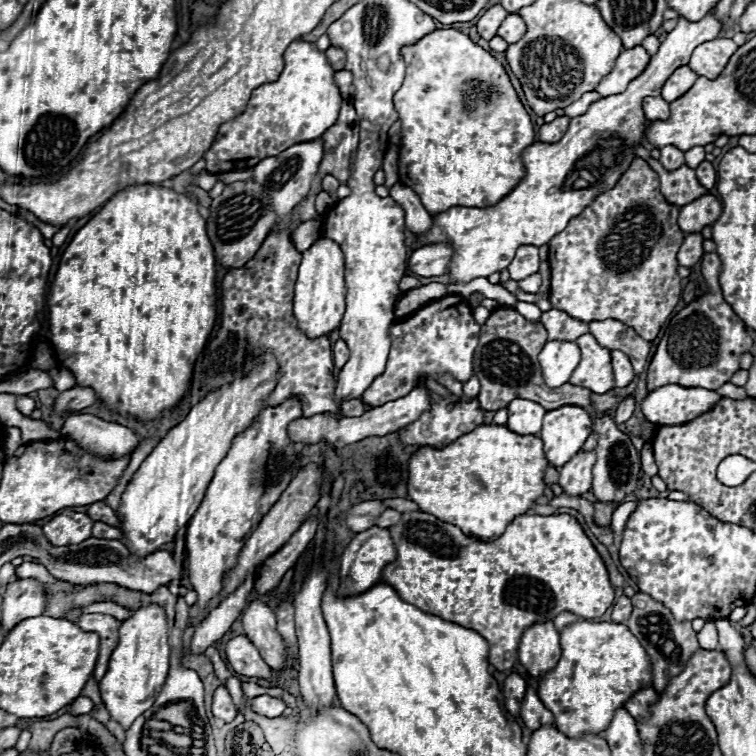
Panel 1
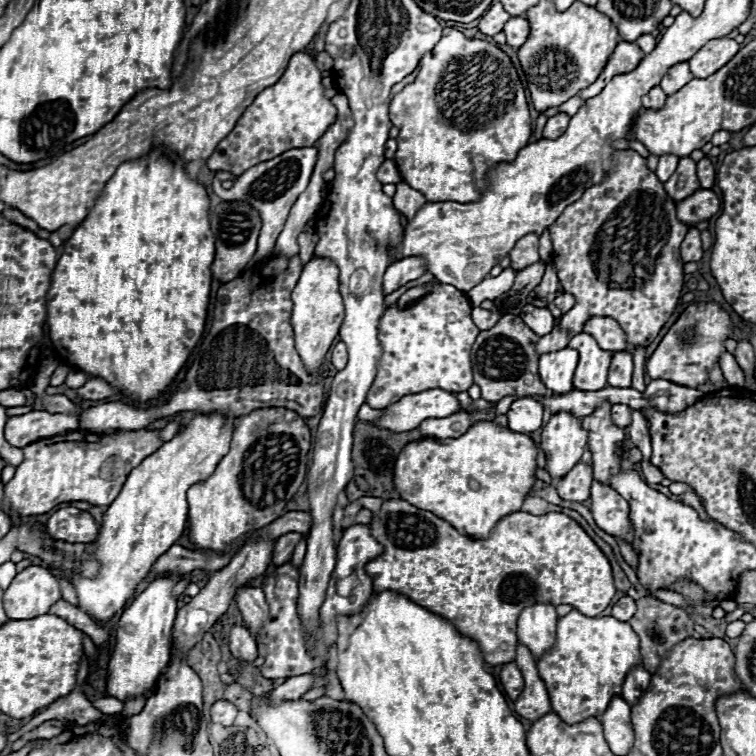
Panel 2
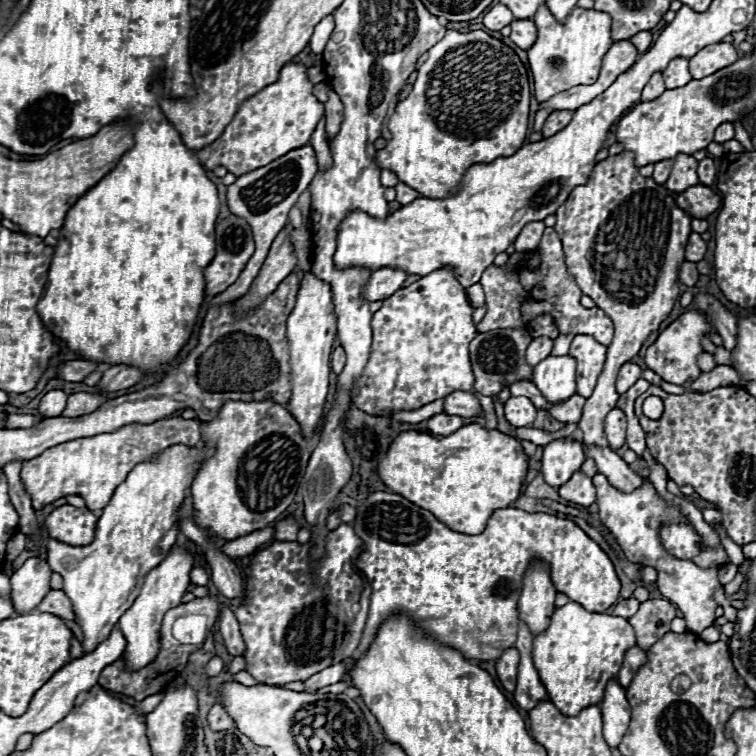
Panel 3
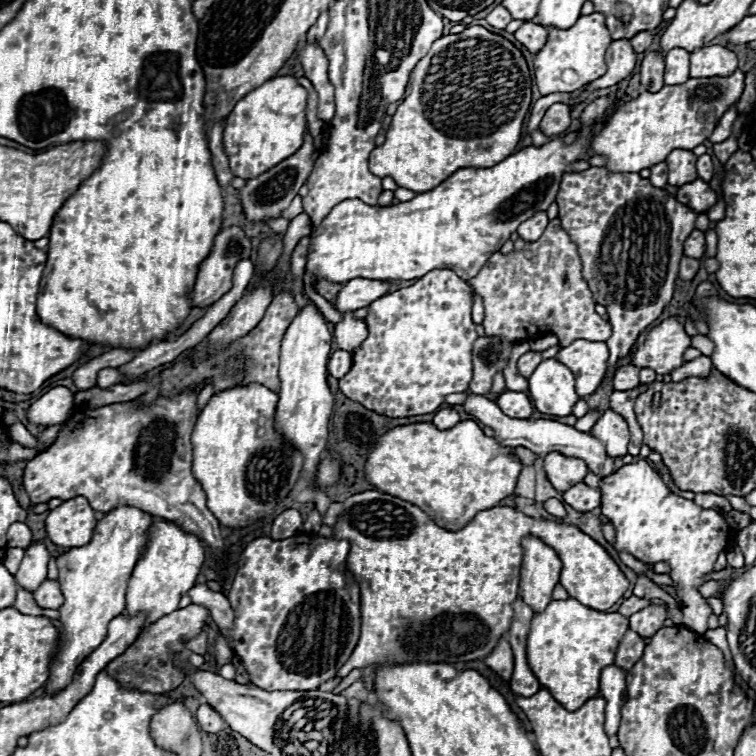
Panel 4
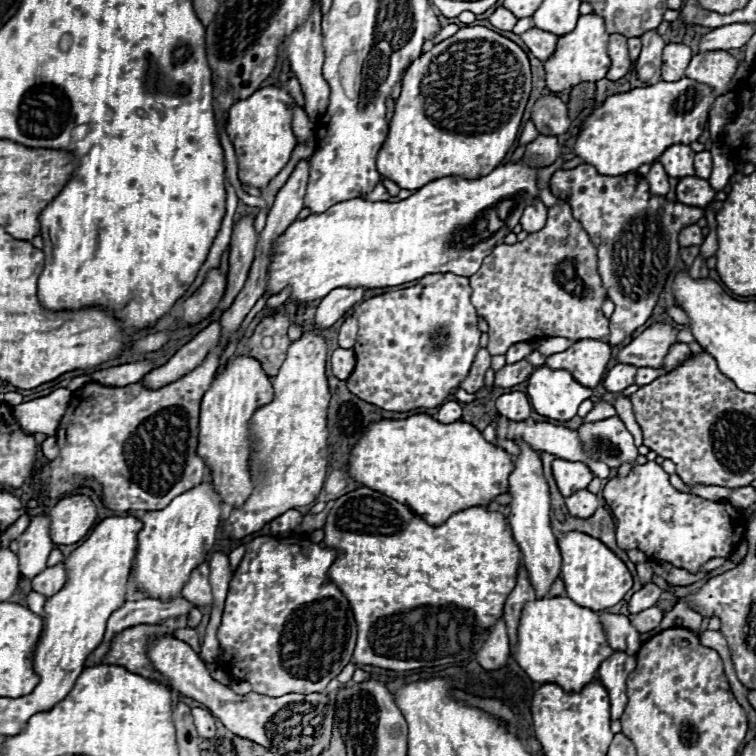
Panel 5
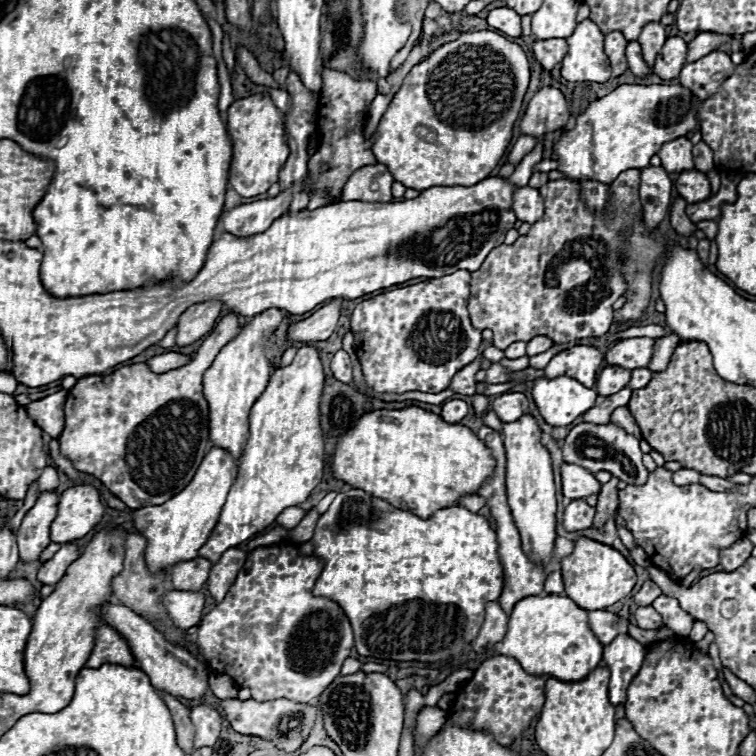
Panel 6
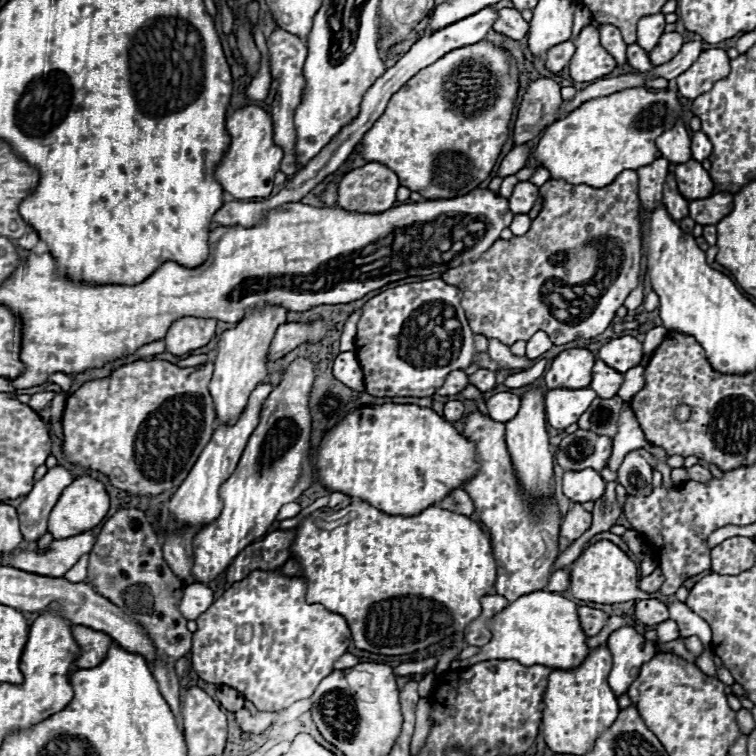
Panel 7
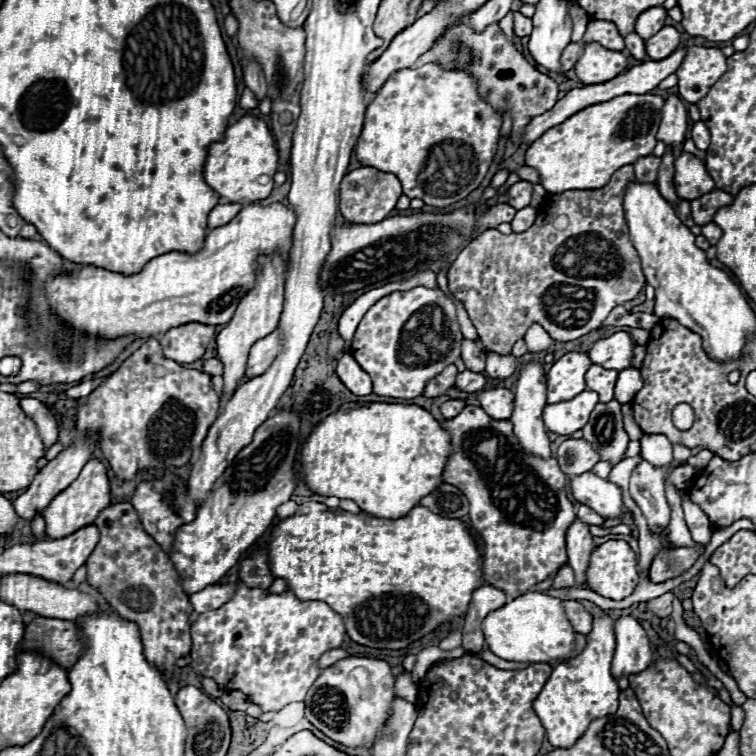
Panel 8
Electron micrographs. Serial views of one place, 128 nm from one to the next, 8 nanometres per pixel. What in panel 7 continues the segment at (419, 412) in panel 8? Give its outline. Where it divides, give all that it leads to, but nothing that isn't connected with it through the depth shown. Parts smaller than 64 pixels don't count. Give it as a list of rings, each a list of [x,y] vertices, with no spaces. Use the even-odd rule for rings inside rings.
[[[384,404],[354,410],[346,414],[338,426],[328,430],[318,448],[316,468],[322,486],[330,488],[332,492],[362,498],[382,512],[416,516],[418,512],[424,512],[428,506],[446,498],[452,490],[462,488],[466,480],[478,474],[480,464],[476,460],[476,444],[464,438],[434,410],[414,404]]]

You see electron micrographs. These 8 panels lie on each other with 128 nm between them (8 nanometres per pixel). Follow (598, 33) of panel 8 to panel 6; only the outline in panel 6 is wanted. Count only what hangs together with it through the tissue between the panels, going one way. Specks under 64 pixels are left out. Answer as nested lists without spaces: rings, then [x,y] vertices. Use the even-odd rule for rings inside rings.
[[[622,32],[606,34],[604,50],[606,50],[606,54],[610,58],[610,64],[612,64],[612,78],[618,78],[620,74],[624,74],[628,70],[626,56],[624,56],[626,44],[628,44],[628,40],[622,36]]]

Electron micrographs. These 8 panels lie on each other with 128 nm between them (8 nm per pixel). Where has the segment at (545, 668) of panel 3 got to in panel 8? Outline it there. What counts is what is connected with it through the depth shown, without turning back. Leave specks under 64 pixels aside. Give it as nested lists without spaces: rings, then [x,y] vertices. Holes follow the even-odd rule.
[[[528,592],[502,608],[490,612],[482,622],[482,632],[488,648],[502,660],[508,662],[550,662],[568,660],[574,656],[576,632],[566,618],[564,602],[560,598]]]

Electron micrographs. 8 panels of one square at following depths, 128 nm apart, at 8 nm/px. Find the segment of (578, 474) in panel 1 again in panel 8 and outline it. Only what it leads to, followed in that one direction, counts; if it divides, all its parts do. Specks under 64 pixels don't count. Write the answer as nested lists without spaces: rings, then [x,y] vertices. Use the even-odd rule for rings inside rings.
[[[576,518],[566,530],[566,550],[568,550],[568,566],[574,568],[576,572],[576,584],[586,586],[586,570],[594,544],[590,526],[580,518]]]

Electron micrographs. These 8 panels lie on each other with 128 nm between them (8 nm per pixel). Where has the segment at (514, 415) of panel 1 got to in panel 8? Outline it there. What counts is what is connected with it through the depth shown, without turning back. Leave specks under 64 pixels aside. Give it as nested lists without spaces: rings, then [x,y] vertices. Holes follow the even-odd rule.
[[[506,388],[482,390],[478,394],[478,402],[494,420],[508,420],[514,410],[514,394]]]

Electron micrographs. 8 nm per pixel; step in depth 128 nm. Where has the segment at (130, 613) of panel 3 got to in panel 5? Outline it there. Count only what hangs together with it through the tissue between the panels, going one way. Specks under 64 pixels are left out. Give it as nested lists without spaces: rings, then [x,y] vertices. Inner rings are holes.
[[[208,478],[208,482],[202,482],[200,486],[192,488],[190,492],[184,492],[182,496],[176,496],[164,510],[154,512],[132,512],[136,518],[142,520],[142,530],[138,532],[138,554],[136,554],[136,566],[132,570],[134,586],[144,592],[148,598],[160,598],[160,600],[174,600],[180,596],[182,588],[186,586],[186,580],[190,578],[190,572],[200,564],[208,560],[208,554],[216,540],[216,528],[222,514],[222,504],[218,500],[218,494],[214,492],[214,486]]]

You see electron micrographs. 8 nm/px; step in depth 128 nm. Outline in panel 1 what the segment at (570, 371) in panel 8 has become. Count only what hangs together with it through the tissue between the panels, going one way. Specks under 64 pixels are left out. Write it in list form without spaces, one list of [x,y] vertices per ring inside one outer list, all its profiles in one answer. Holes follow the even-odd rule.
[[[590,334],[576,338],[576,344],[582,350],[582,360],[574,370],[574,374],[570,376],[570,384],[590,388],[596,394],[604,394],[612,390],[614,374],[610,364],[610,350],[600,346]]]

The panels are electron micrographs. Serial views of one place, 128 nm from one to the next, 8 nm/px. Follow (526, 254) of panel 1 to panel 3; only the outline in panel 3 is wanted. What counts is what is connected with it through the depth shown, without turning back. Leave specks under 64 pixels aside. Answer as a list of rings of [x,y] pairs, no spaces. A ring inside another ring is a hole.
[[[530,222],[514,242],[514,252],[534,252],[542,240],[544,222]]]

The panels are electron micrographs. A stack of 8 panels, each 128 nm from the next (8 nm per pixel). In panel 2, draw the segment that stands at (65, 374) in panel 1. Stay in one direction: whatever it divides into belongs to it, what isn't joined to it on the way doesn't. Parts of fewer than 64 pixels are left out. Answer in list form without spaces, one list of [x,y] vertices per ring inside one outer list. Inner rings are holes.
[[[70,372],[70,374],[66,376],[66,382],[64,382],[64,384],[66,384],[68,388],[74,388],[74,390],[76,390],[76,388],[80,388],[82,384],[86,384],[88,378],[90,378],[90,376],[84,374],[84,372]]]

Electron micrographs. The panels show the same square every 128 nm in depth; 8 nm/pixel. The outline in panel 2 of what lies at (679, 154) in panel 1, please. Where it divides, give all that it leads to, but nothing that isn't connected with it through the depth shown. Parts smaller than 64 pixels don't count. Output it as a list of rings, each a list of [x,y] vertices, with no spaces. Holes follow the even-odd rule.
[[[662,154],[660,156],[658,168],[656,168],[656,176],[660,178],[660,182],[666,182],[674,174],[674,170],[678,166],[678,160],[680,160],[678,156],[670,156],[670,154]]]

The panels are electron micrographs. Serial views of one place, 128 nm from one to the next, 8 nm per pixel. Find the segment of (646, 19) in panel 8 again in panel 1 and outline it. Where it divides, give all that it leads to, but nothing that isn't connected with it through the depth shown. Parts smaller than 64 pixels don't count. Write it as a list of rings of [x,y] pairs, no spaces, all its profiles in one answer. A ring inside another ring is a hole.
[[[648,96],[644,100],[644,114],[648,120],[668,120],[670,104],[664,102],[660,96]]]

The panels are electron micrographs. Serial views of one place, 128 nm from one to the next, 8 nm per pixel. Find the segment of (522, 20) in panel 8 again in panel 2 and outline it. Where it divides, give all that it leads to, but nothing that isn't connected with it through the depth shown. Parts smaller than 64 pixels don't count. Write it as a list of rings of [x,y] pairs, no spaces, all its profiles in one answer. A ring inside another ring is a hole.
[[[498,2],[498,4],[492,4],[490,10],[488,10],[484,16],[480,16],[478,30],[480,30],[482,34],[486,34],[486,36],[494,36],[494,34],[502,32],[504,24],[508,22],[508,18],[510,18],[510,14],[502,8],[500,2]]]

